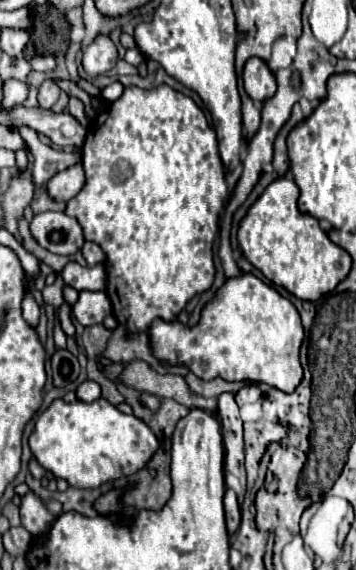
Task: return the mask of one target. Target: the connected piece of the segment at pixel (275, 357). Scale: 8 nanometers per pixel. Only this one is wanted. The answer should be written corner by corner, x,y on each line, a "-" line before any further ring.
252,273
226,279
216,297
204,307
196,327
188,329
178,321
166,323
156,319
148,333
158,359
184,363
202,379
222,377
226,381
266,383
284,393
292,393
302,381
298,355
304,341
304,329
300,315
286,297

